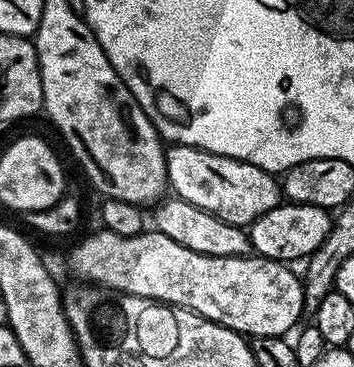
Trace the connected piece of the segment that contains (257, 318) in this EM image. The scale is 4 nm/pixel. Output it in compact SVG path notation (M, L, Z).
M97 230L94 236L87 237L70 254L69 268L77 275L78 281L107 288L110 292L124 292L127 296L147 298L150 302L187 308L191 312L198 312L211 322L230 328L232 332L240 332L246 338L284 337L287 332L292 333L298 327L297 319L305 312L305 285L302 277L298 273L296 276L289 269L292 267L288 263L269 260L266 256L256 254L247 256L195 254L195 250L187 250L187 246L179 246L179 242L171 242L167 234L156 230L146 230L131 238L123 238L123 234Z

